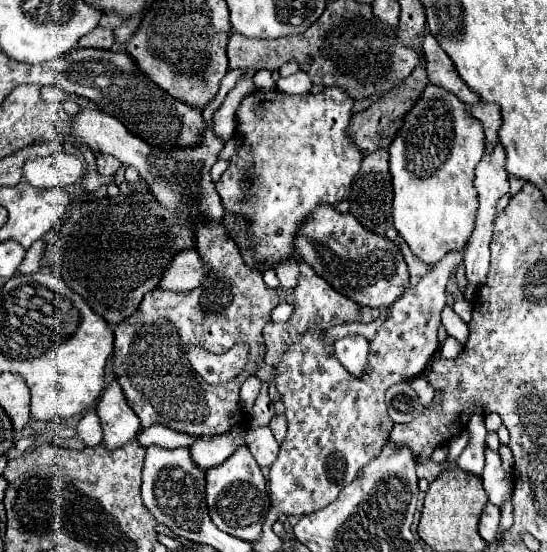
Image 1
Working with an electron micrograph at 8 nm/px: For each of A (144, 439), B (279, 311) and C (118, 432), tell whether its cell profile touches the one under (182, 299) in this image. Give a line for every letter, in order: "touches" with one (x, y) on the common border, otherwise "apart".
A: touches (170, 428)
B: touches (272, 310)
C: touches (128, 403)

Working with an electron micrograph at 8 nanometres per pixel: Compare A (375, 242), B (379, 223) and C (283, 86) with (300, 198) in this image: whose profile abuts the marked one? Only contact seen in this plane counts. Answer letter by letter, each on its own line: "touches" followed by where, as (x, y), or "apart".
A: touches (303, 221)
B: touches (354, 177)
C: touches (289, 93)

